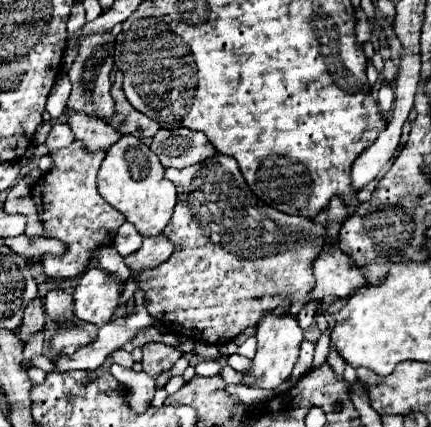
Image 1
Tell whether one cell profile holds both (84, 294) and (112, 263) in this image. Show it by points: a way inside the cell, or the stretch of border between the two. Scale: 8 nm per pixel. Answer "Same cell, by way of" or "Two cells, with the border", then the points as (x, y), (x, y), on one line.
Two cells, with the border (101, 267), (103, 270), (112, 273), (113, 276), (120, 279), (120, 293), (122, 294)

